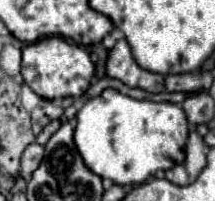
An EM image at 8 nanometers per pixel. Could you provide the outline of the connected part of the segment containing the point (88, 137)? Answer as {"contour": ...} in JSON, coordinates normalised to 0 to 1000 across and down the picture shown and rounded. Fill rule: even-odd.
{"contour":[[[484,443],[465,483],[409,493],[391,512],[391,532],[363,552],[353,592],[363,592],[363,622],[344,642],[344,711],[353,711],[363,761],[381,771],[391,811],[474,891],[512,891],[549,920],[633,920],[633,910],[651,920],[726,851],[800,841],[809,821],[828,821],[865,791],[856,721],[874,692],[874,602],[865,602],[856,542],[819,512],[642,502],[642,493],[549,463],[540,443]]]}

